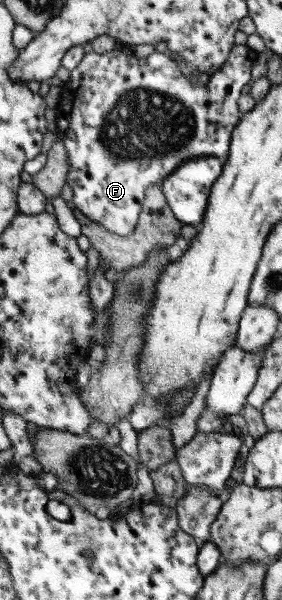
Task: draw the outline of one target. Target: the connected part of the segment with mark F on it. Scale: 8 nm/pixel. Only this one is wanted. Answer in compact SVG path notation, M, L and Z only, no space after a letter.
M245 44L234 45L227 56L227 59L221 64L221 67L214 71L211 76L206 77L202 82L189 80L185 78L177 62L167 53L152 52L146 57L139 57L135 52L125 55L121 50L111 50L105 53L93 53L87 51L83 54L81 61L69 70L69 79L65 81L65 85L61 87L58 106L54 108L56 121L56 137L63 143L67 152L69 162L69 171L65 183L72 189L72 202L83 216L87 219L99 224L101 228L111 231L114 235L129 235L135 223L137 222L139 212L141 211L141 202L144 198L145 188L153 184L159 185L162 179L172 172L181 163L187 162L188 158L196 158L197 156L210 155L217 157L226 157L230 142L232 129L237 125L241 113L237 110L237 98L248 88L252 78L250 77L250 67L253 63L255 53L253 53Z

